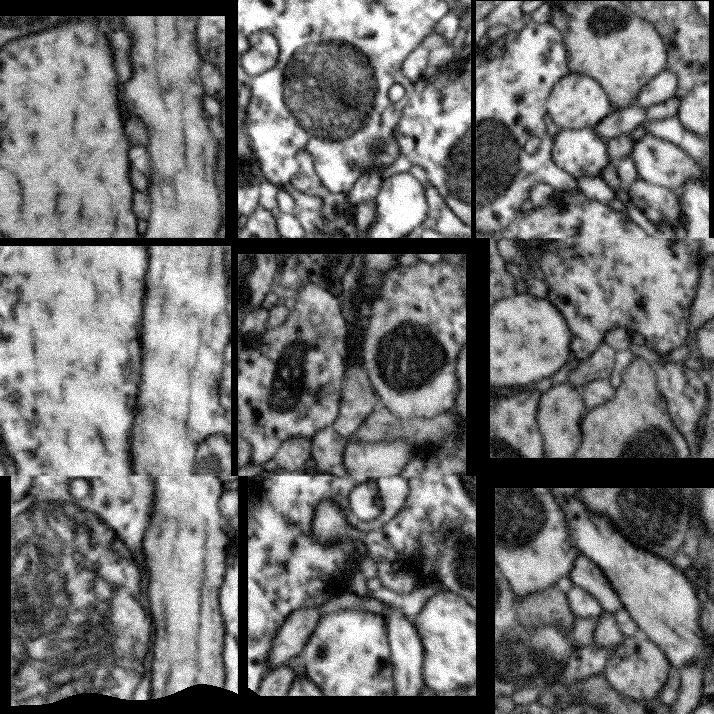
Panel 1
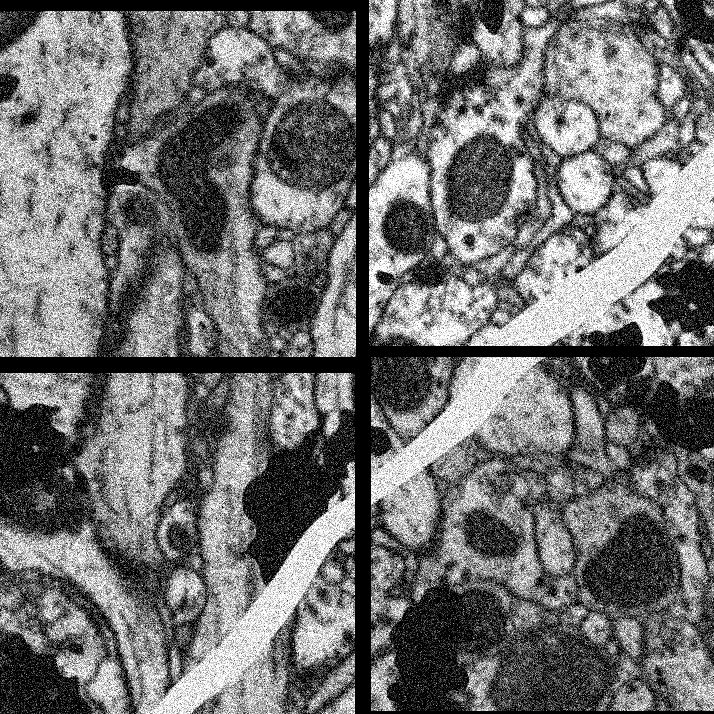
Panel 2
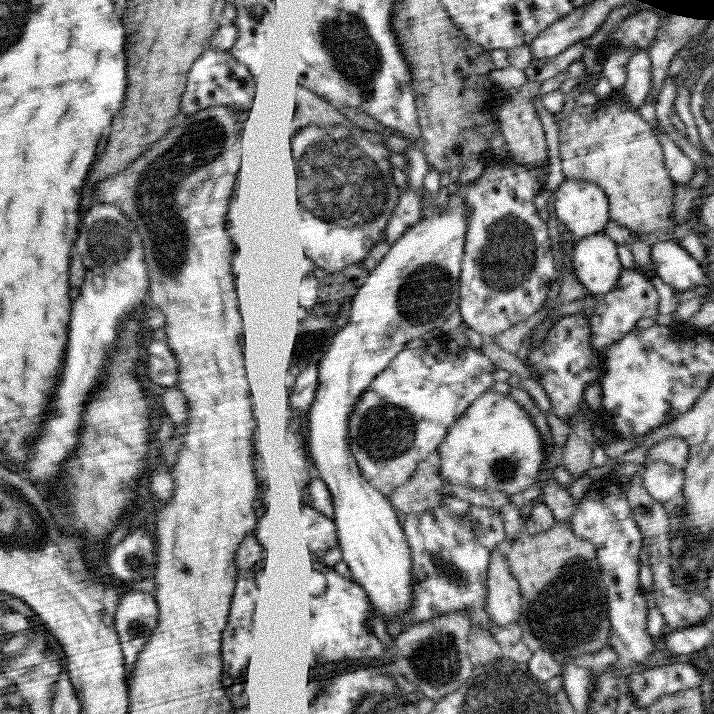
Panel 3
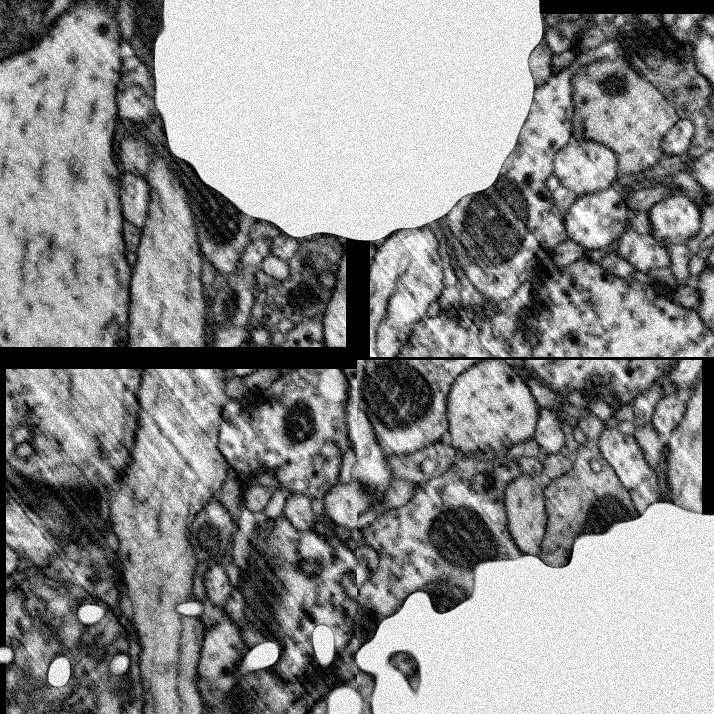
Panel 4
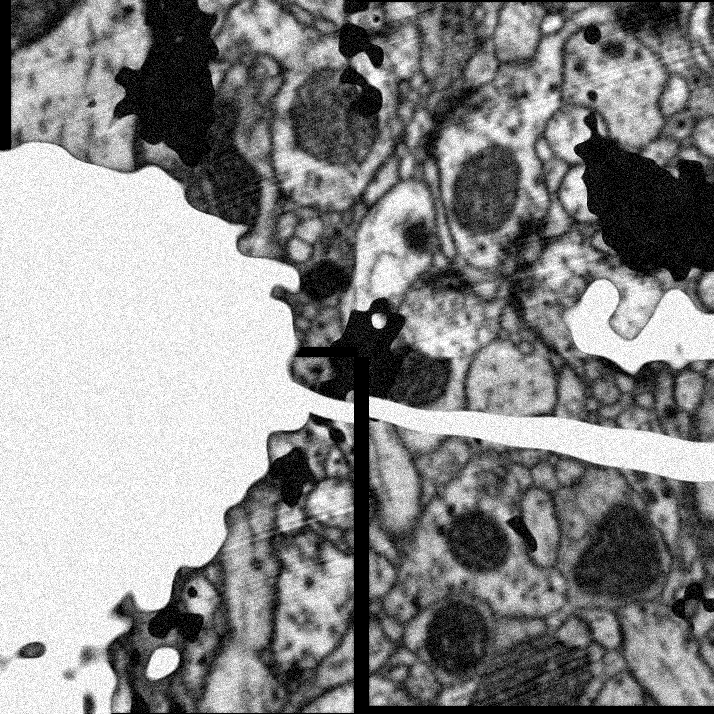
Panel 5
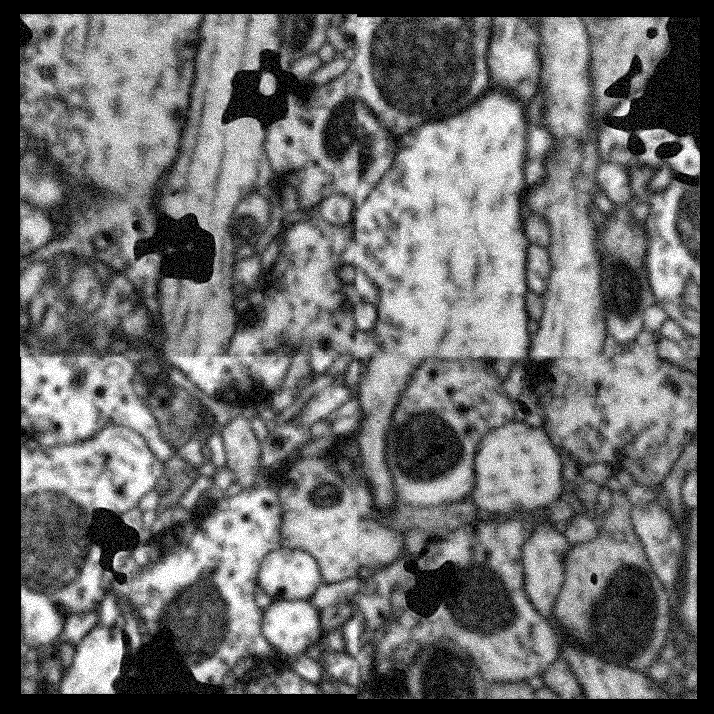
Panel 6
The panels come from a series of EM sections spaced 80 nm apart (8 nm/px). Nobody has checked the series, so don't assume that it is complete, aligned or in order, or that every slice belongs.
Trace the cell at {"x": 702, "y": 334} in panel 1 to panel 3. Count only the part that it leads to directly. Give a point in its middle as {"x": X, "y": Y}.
{"x": 666, "y": 482}

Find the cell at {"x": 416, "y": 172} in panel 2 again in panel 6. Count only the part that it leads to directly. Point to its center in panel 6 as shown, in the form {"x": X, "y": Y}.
{"x": 104, "y": 666}

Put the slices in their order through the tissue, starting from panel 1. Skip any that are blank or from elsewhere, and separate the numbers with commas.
1, 6, 4, 5, 2, 3

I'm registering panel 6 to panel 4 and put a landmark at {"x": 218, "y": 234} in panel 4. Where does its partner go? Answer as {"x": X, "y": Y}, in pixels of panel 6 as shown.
{"x": 616, "y": 314}

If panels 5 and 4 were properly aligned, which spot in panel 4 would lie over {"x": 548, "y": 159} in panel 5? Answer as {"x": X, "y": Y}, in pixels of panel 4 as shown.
{"x": 557, "y": 191}

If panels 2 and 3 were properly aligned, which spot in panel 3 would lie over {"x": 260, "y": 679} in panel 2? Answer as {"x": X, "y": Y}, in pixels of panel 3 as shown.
{"x": 188, "y": 683}

